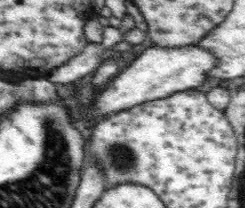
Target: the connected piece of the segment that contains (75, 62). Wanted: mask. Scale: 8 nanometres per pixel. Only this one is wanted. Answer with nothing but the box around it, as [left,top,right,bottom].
[45,43,105,89]

